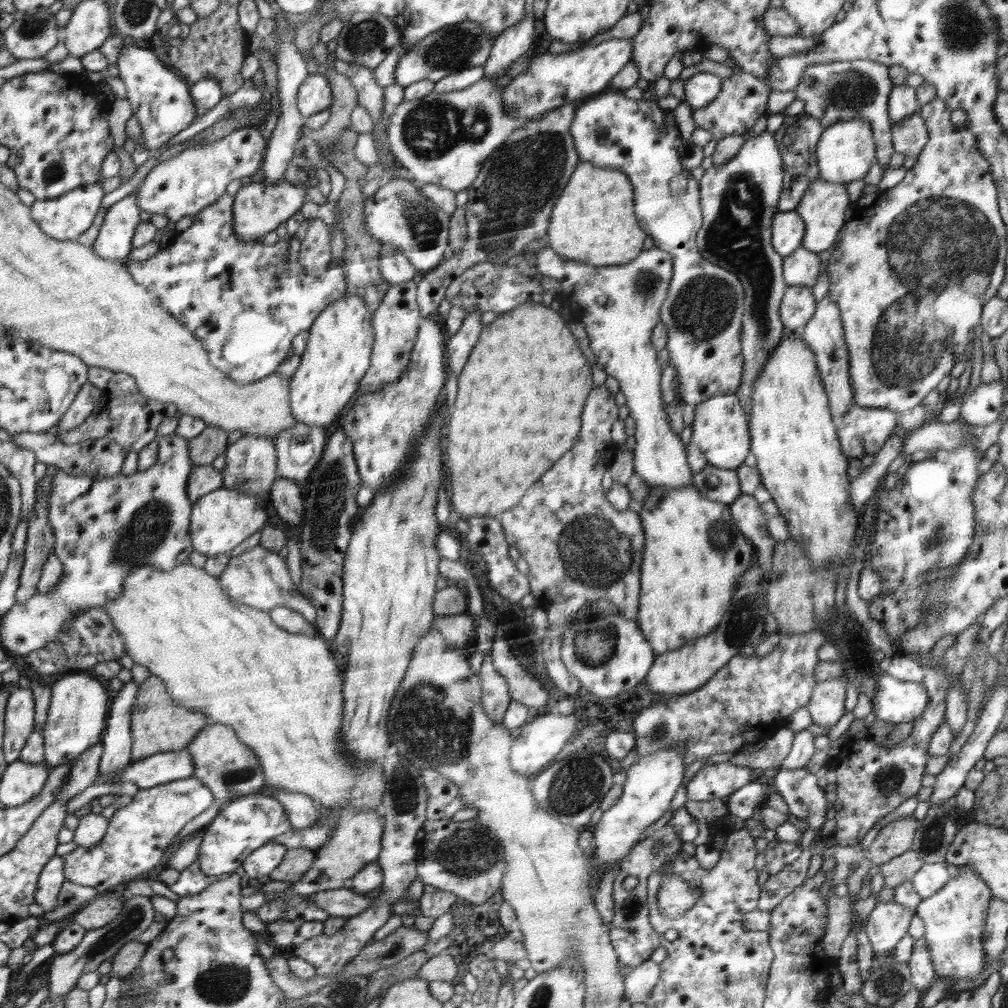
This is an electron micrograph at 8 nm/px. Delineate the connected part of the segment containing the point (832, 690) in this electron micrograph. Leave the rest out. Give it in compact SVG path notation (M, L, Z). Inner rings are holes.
M844 677L816 683L805 706L812 717L812 724L830 732L846 712L844 709L846 690L847 679Z

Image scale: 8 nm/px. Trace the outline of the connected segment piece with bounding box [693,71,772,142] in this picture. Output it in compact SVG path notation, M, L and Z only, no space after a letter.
M736 71L730 78L723 79L720 94L712 102L702 109L693 110L696 127L710 132L717 142L727 135L747 136L762 114L767 112L771 92L772 88L766 81L749 72Z

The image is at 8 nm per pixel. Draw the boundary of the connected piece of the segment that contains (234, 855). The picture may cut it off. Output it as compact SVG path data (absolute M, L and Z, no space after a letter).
M263 791L228 802L203 830L196 858L202 874L223 878L241 872L244 859L257 848L291 830L291 821L283 804Z

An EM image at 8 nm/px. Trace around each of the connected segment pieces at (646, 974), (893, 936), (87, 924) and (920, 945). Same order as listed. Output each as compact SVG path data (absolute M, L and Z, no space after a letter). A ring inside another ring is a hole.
M650 959L633 968L625 977L627 1001L645 1002L660 978L660 965Z
M879 900L863 926L876 956L888 955L908 932L915 911L898 901Z
M114 895L91 901L86 907L77 911L74 922L80 923L88 932L102 928L119 915L123 908L123 897Z
M924 936L914 941L911 957L906 963L911 970L911 986L920 992L928 990L936 976Z

